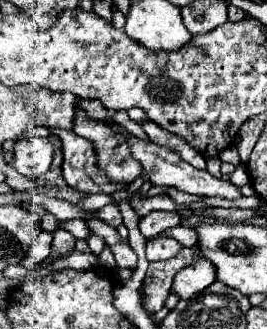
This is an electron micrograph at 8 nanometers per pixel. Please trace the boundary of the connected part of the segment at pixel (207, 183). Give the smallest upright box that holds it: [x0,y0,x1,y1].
[130,137,240,199]

